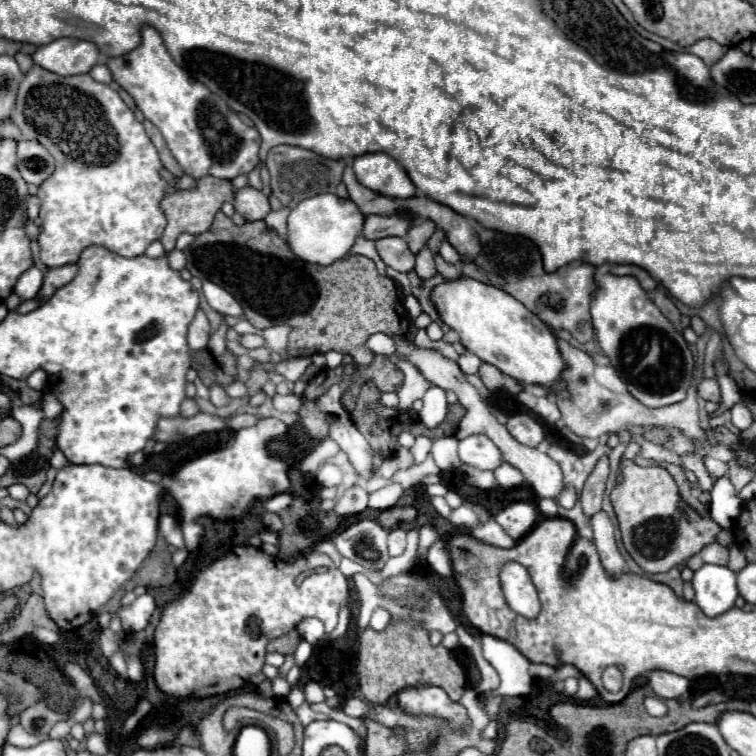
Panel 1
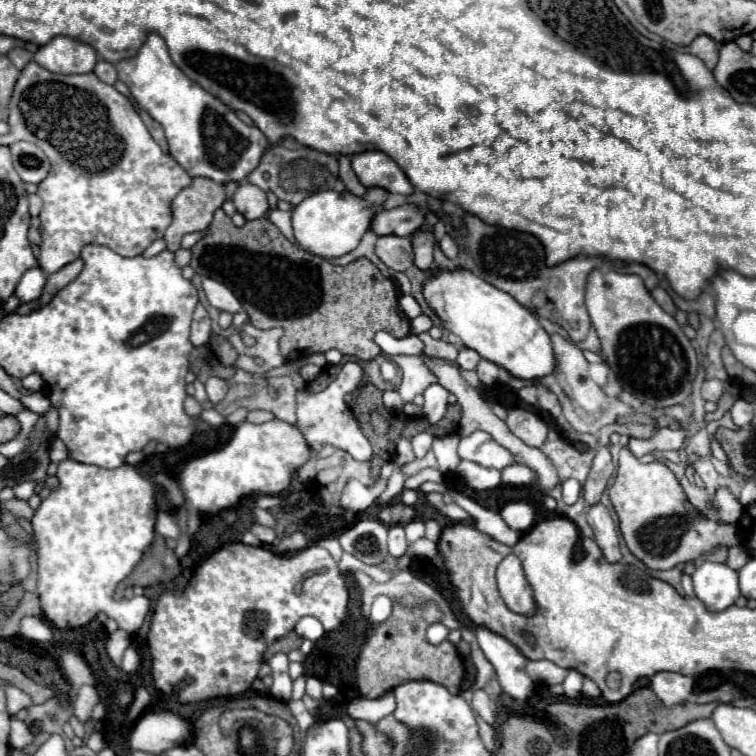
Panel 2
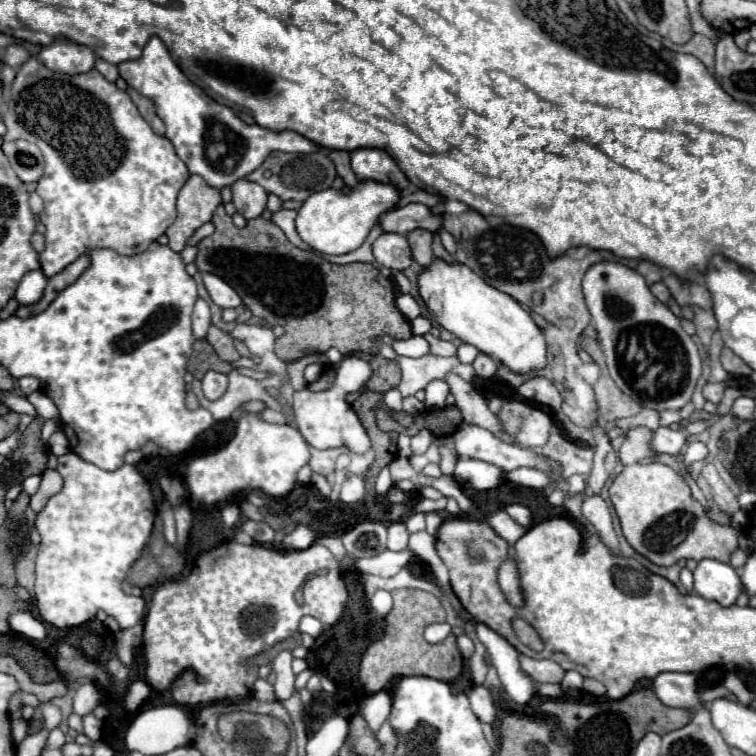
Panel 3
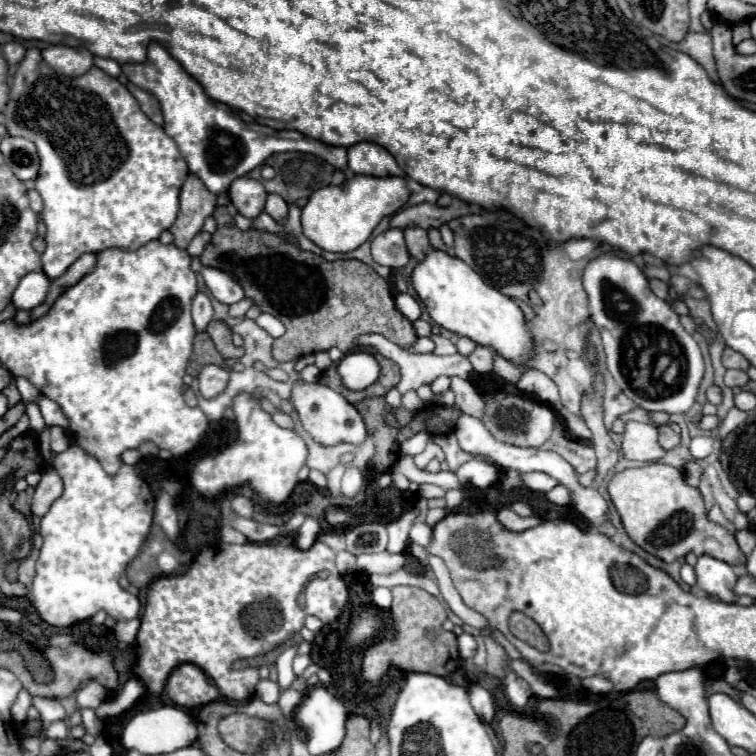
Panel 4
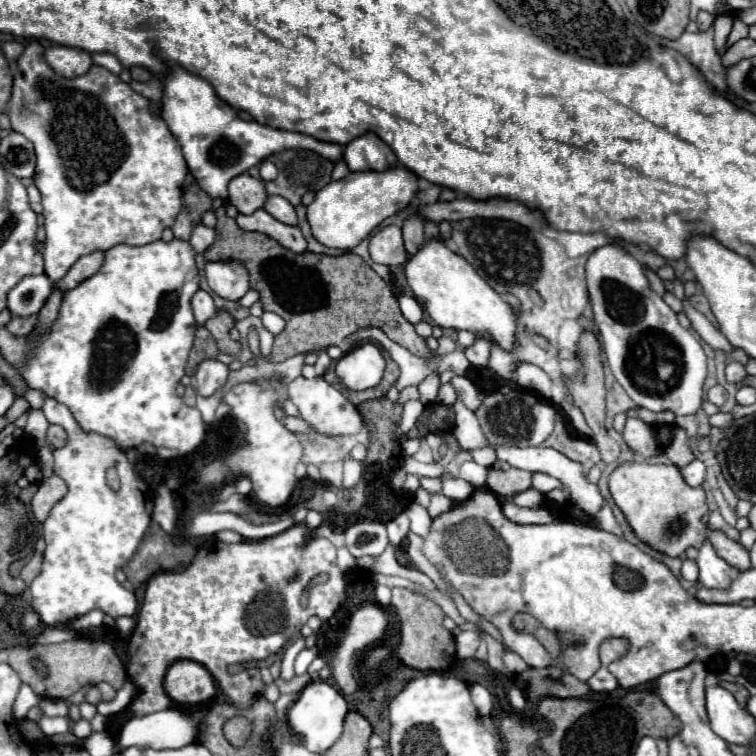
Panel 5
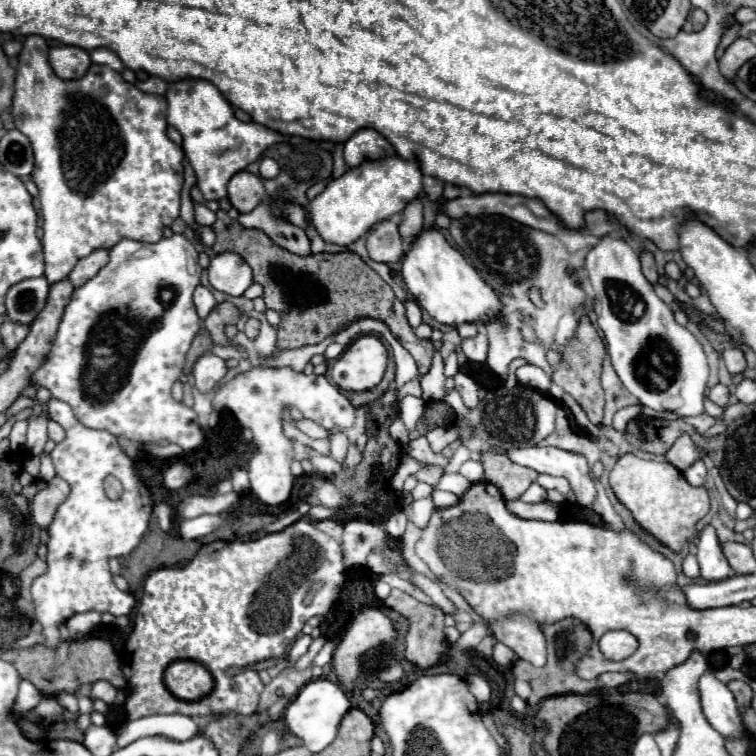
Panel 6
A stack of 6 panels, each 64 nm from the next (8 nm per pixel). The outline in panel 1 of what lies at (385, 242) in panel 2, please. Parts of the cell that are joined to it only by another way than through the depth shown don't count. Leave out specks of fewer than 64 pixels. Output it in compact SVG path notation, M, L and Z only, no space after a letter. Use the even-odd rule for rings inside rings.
M380 238L376 240L376 250L386 266L398 272L410 272L414 268L414 254L404 238Z

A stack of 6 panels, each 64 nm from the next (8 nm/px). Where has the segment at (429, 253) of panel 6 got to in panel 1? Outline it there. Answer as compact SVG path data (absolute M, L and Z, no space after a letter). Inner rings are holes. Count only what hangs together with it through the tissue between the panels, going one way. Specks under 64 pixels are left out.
M460 276L434 286L430 300L434 302L442 322L460 336L462 346L476 354L482 362L496 366L520 384L546 386L560 380L564 360L558 352L556 336L534 312L508 296L508 292L480 280Z

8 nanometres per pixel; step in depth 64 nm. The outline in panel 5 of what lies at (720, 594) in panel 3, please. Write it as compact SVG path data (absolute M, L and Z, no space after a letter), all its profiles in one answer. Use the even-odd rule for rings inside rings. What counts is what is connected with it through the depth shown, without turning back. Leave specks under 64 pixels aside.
M704 540L704 544L698 548L696 564L700 568L698 582L706 588L728 588L734 578L734 568L716 554L710 540Z

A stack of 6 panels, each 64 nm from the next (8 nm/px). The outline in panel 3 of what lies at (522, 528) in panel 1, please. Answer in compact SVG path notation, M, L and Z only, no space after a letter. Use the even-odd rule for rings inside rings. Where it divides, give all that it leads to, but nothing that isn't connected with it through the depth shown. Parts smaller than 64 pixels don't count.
M510 504L510 506L506 506L506 512L520 524L530 524L532 522L530 510L526 506L522 506L522 504Z

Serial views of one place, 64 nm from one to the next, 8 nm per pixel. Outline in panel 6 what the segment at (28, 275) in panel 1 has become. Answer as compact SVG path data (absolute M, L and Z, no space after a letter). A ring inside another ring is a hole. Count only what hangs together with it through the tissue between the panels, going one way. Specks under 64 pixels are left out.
M44 276L28 278L14 284L6 294L8 320L18 324L32 324L38 312L44 308L50 284Z

